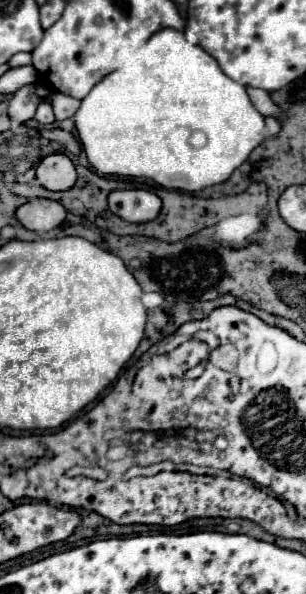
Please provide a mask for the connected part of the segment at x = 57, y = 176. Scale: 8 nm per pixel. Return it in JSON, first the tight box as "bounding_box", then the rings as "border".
{"bounding_box":[37,152,77,190],"border":[[[63,152],[49,154],[37,166],[37,180],[47,190],[69,190],[77,180],[75,164]]]}

